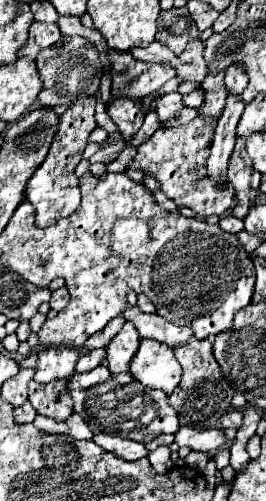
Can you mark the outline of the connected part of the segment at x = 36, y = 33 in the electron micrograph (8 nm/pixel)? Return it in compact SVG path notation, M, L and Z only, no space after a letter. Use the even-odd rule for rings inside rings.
M33 22L29 26L29 38L27 38L25 46L21 48L19 56L23 56L23 58L35 58L43 48L53 46L59 38L61 38L61 32L59 32L57 24Z

